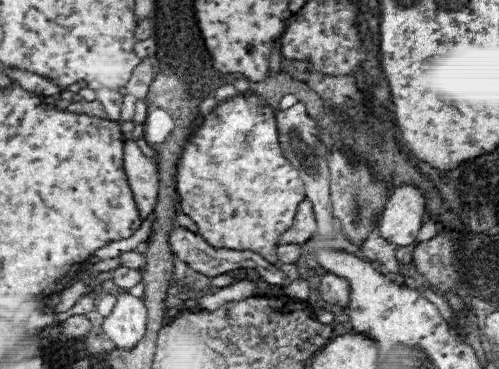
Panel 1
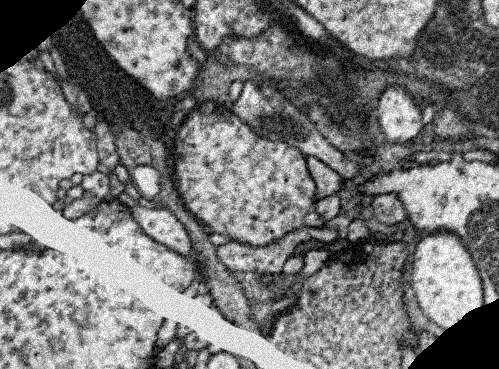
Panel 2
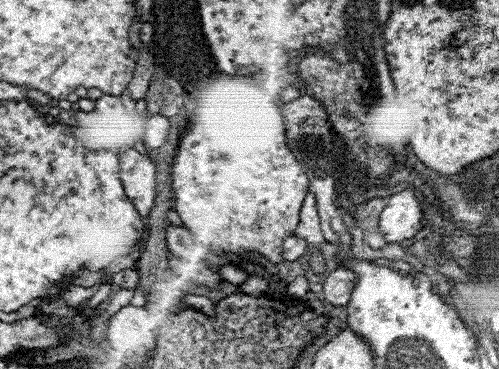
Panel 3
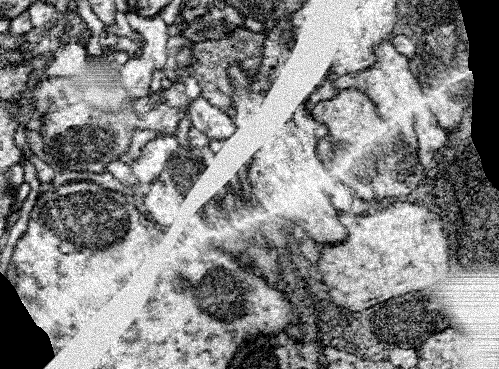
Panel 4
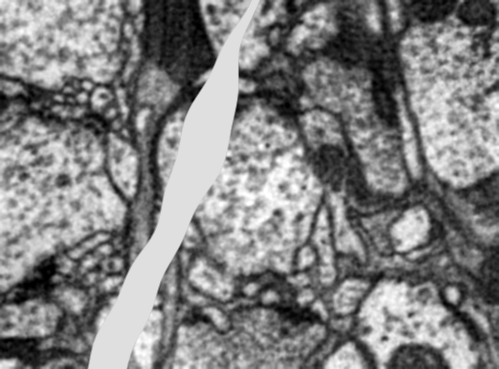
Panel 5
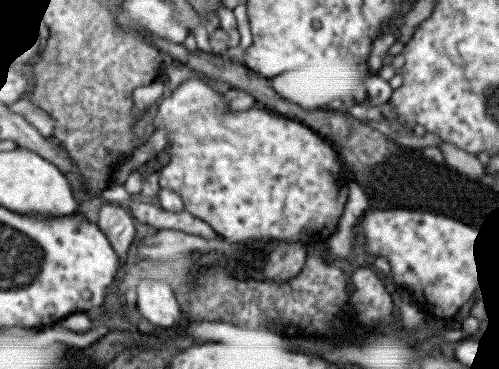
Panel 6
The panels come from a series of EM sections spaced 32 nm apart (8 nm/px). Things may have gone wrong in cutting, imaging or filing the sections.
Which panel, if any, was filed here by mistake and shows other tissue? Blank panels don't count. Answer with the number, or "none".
4

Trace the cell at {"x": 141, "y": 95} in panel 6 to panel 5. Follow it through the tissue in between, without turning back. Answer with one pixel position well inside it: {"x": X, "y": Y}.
{"x": 222, "y": 322}

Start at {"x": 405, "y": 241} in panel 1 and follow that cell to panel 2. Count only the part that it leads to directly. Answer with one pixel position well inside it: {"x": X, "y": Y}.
{"x": 401, "y": 119}

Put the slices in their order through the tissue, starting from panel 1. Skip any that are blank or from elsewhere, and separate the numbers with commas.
1, 2, 3, 5, 6

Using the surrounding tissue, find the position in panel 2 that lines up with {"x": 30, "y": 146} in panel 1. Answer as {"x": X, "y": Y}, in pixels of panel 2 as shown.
{"x": 43, "y": 291}

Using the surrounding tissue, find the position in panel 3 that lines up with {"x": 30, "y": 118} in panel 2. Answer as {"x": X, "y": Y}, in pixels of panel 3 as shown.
{"x": 88, "y": 18}

